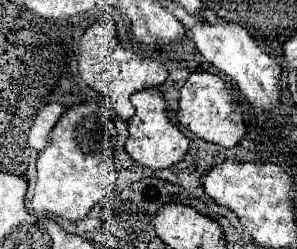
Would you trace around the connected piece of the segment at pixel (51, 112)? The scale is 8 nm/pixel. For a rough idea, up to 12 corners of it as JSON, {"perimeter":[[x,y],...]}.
{"perimeter":[[49,103],[29,129],[33,149],[47,147],[47,135],[65,107]]}

